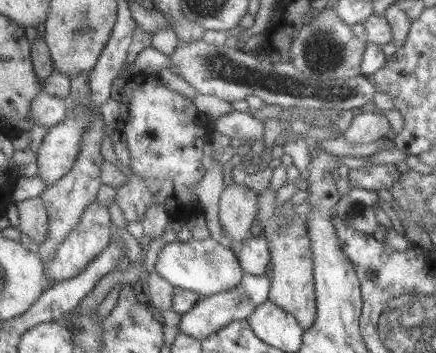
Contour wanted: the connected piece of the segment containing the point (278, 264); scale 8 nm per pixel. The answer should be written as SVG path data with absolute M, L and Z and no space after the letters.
M265 189L258 194L256 220L262 226L262 237L268 241L270 264L272 264L272 280L269 299L282 310L293 314L300 326L306 331L313 326L317 306L315 299L314 257L312 256L312 240L308 236L308 217L294 211L294 203L289 199L280 207L276 199L276 191Z

